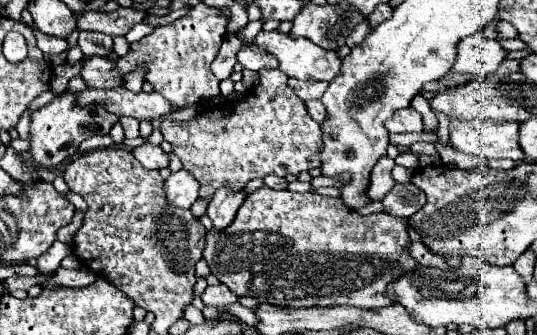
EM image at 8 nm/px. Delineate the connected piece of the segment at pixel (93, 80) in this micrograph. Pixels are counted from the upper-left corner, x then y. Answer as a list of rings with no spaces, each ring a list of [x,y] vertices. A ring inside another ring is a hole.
[[[91,57],[89,61],[85,61],[81,77],[85,79],[87,87],[99,87],[99,89],[121,87],[125,81],[115,81],[115,75],[111,75],[111,67],[115,67],[115,61],[103,57]]]

